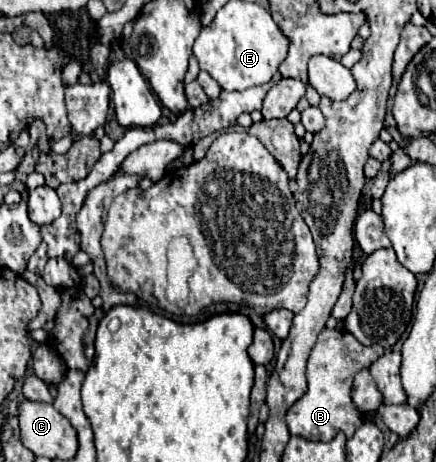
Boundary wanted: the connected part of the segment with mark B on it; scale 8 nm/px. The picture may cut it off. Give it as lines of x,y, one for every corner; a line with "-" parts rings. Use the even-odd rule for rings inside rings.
323,329
309,355
309,365
307,365
309,389
287,411
287,427
291,435
301,435
311,441
329,443
339,431
343,431
349,439
355,433
355,429
363,423
361,413
355,409
351,401
353,377
357,371
361,371
363,367
369,367
381,355
383,355
381,345
365,347
349,331

